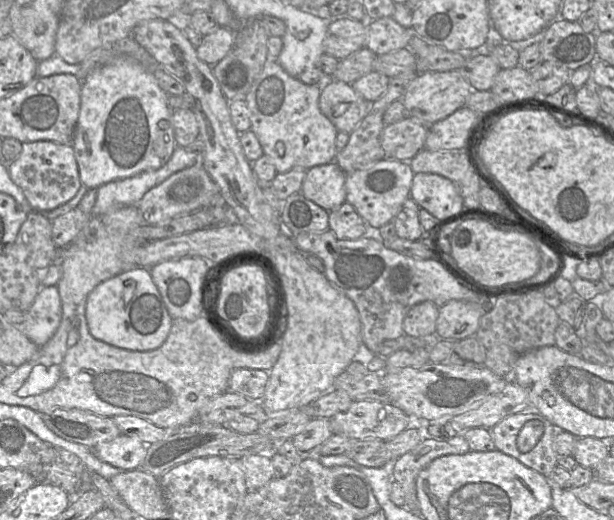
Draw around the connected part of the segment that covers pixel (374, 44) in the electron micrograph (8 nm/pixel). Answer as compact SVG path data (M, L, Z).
M393 17L368 21L367 28L366 48L377 56L407 48L414 34L411 28L401 26Z

